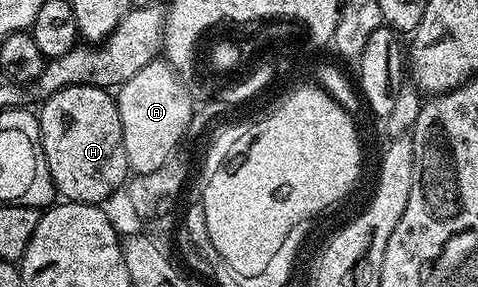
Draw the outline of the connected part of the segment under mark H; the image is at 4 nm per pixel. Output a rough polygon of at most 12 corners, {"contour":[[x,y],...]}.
{"contour":[[63,87],[37,111],[56,192],[102,204],[129,175],[116,96]]}

